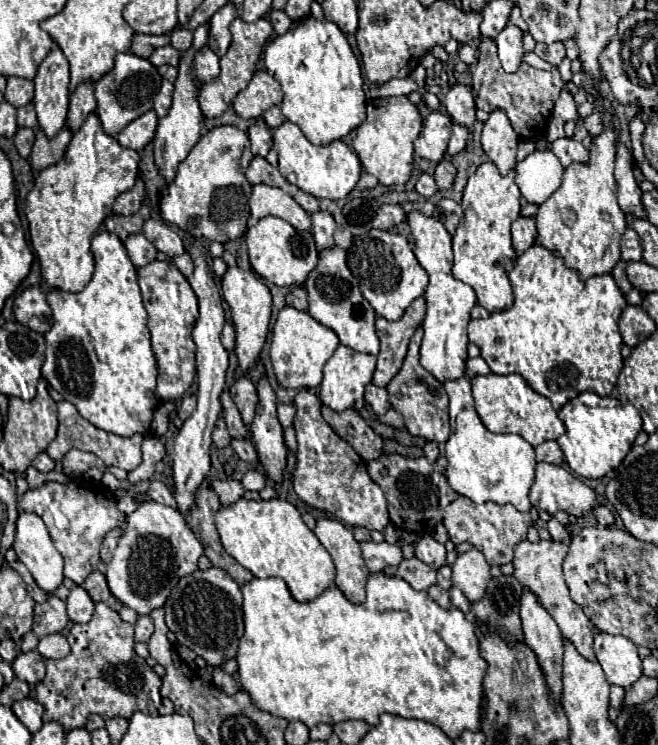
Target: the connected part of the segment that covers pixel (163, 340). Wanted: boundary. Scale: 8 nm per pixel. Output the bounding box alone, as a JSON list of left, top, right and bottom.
[138,260,198,400]

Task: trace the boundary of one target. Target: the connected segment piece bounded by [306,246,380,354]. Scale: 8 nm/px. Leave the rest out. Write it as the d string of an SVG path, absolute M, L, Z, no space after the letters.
M330 246L330 248L320 250L318 266L308 274L306 292L308 292L310 316L314 320L318 320L320 324L332 328L338 334L340 344L344 344L352 350L358 350L358 352L378 354L380 342L378 342L378 336L374 330L376 312L368 304L368 300L364 300L364 296L358 288L358 282L346 264L346 250L344 248Z

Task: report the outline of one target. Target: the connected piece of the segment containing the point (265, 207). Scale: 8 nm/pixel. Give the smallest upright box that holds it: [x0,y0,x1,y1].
[250,186,310,230]

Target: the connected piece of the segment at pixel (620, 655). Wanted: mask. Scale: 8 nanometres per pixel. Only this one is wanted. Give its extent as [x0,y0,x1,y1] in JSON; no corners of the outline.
[594,632,642,688]

